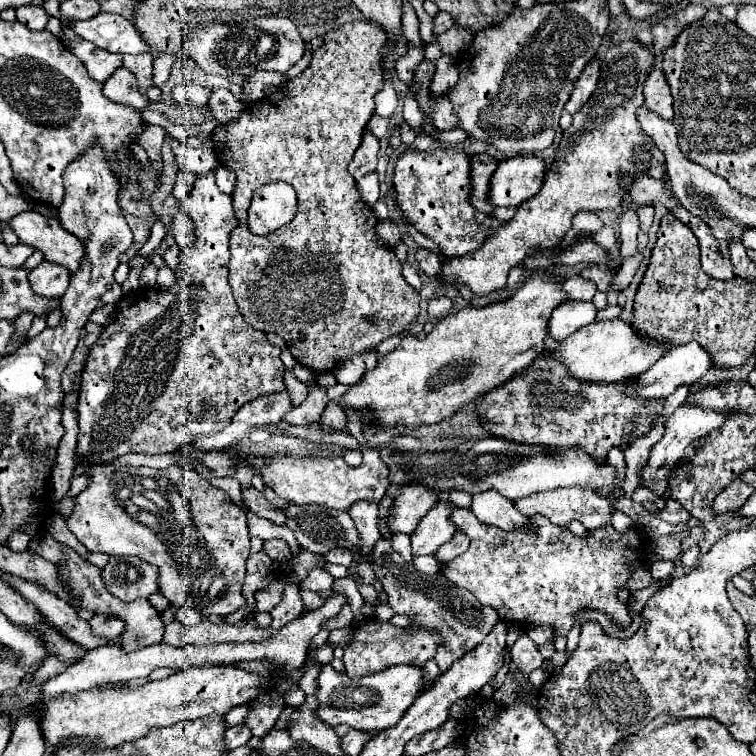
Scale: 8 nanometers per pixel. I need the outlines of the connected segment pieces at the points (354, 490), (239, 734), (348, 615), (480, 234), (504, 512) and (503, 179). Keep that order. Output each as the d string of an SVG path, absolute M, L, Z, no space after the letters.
M365 450L365 460L361 466L353 468L343 458L289 458L289 456L269 456L261 460L259 456L249 456L249 464L255 472L263 476L263 482L271 486L281 498L293 504L319 504L335 510L347 512L355 502L367 500L379 504L391 486L389 466L381 460L377 450Z
M237 724L237 726L225 730L225 746L229 750L235 750L239 746L245 746L249 738L251 738L251 730L245 724Z
M347 603L341 610L341 612L331 620L322 624L321 629L327 628L328 630L334 630L337 628L344 628L345 626L351 626L354 619L350 605Z
M461 148L435 152L405 150L395 166L393 186L397 190L399 208L407 220L427 238L431 238L443 256L467 254L483 246L493 234L493 228L503 228L507 222L479 212L471 204L471 160Z
M495 490L475 494L471 510L483 524L491 524L501 530L517 530L517 528L525 528L525 524L529 524L529 518L519 514L513 508L513 502L503 498Z
M535 154L507 158L497 166L495 174L491 176L491 202L495 206L519 206L521 202L537 194L537 190L543 186L543 180L545 180L545 160L543 158Z

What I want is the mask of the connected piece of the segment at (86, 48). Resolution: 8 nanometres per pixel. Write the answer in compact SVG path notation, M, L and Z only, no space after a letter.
M67 28L63 38L67 40L69 50L85 64L89 76L97 82L105 82L111 76L111 72L121 66L121 54L113 54L97 46L91 46L91 42L83 42L83 38L75 38L75 34L71 34L71 30Z

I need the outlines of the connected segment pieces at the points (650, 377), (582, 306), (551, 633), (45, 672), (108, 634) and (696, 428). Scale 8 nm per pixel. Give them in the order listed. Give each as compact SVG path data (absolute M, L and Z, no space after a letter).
M687 342L681 346L673 346L667 350L667 354L663 358L659 358L649 370L645 370L643 374L623 380L621 388L627 396L633 398L643 398L643 400L665 400L667 396L671 396L679 386L691 386L693 382L701 380L707 372L711 370L711 358L707 358L707 352L697 344L697 342Z
M577 300L563 302L553 308L547 324L547 334L553 340L561 342L567 336L571 336L575 330L591 324L595 320L595 314L597 308L593 306L593 302L577 302Z
M534 626L528 629L527 633L535 644L545 644L545 642L555 640L555 628L553 626Z
M48 656L43 665L33 674L35 683L45 683L49 679L63 673L68 666L69 665L60 660L58 656Z
M93 616L89 620L89 626L91 626L91 632L93 636L99 636L99 638L105 638L105 640L117 640L121 636L121 630L123 630L123 622L117 620L117 618L107 618L107 616Z
M681 404L673 416L667 418L665 422L665 436L651 448L651 456L649 462L643 470L643 478L645 478L645 486L653 488L655 492L663 494L667 490L665 484L665 476L667 476L667 466L675 464L677 460L683 458L683 450L699 436L707 436L713 430L721 428L727 420L731 418L731 412L721 412L721 410L713 410L713 408L701 408L701 406L691 406L691 404Z

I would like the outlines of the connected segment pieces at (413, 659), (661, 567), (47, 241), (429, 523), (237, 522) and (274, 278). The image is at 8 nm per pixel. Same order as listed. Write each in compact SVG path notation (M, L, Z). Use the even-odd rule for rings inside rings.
M375 618L363 620L355 628L355 638L349 646L345 646L343 664L347 668L349 678L361 678L375 672L381 672L385 668L397 666L397 664L413 664L423 666L427 660L435 656L435 648L439 646L441 638L439 634L427 632L423 628L397 628L393 624L379 624Z
M657 560L657 562L653 562L653 566L651 566L651 576L653 576L655 580L663 580L663 578L667 578L673 570L675 570L675 562L671 562L671 560Z
M27 210L13 216L7 224L23 244L43 252L47 262L63 264L71 272L77 270L79 258L83 256L83 246L79 238L63 230L55 218L51 220L39 212Z
M439 502L427 518L417 526L417 530L411 534L411 548L413 548L413 558L423 556L423 554L435 554L441 544L445 544L453 534L455 526L451 526L449 514L453 510L453 504Z
M79 458L77 472L87 474L87 488L73 498L73 512L65 518L67 528L89 552L105 554L135 554L159 568L161 594L177 606L197 610L201 616L227 616L245 606L241 586L245 580L245 560L249 556L249 530L245 512L231 502L227 492L209 486L197 472L187 472L181 466L147 468L147 466L117 466L93 464Z
M355 20L355 22L349 22L349 24L343 24L341 28L337 30L331 30L323 36L323 46L317 48L313 52L313 60L309 64L309 68L299 74L295 80L289 80L285 82L283 86L279 86L271 96L255 102L255 104L249 104L243 114L235 120L235 122L229 122L225 126L219 126L219 134L215 132L213 134L213 140L219 142L215 144L215 152L217 152L217 158L219 162L225 166L225 168L231 168L235 170L237 174L237 184L235 184L235 190L233 190L233 210L235 210L235 218L239 222L239 226L231 232L231 262L229 262L229 284L233 288L233 296L235 296L235 302L239 306L239 312L243 314L245 322L261 332L273 332L273 334L279 334L287 340L287 346L291 350L291 354L295 356L297 362L301 362L305 368L317 372L317 374L323 374L323 372L331 372L335 370L343 360L347 360L349 356L355 356L355 354L363 354L367 348L371 346L377 346L381 340L393 336L393 334L399 334L403 332L419 314L419 292L409 286L401 274L401 264L395 256L395 252L383 244L377 242L375 238L375 224L377 224L377 218L375 214L371 212L371 208L361 200L359 192L357 192L357 182L355 178L349 174L347 170L347 164L351 162L351 156L353 152L359 148L361 144L361 134L369 122L369 118L373 116L375 112L375 94L383 88L383 74L381 74L381 50L385 48L385 32L381 30L381 26L373 24L373 22L363 22L363 20ZM271 182L287 182L287 184L293 184L297 196L299 196L299 202L297 202L297 216L291 220L291 224L282 226L279 230L276 230L268 235L259 236L253 234L249 228L247 228L247 210L251 206L251 200L253 200L253 194L255 190L259 190L261 186L265 184L271 184Z

